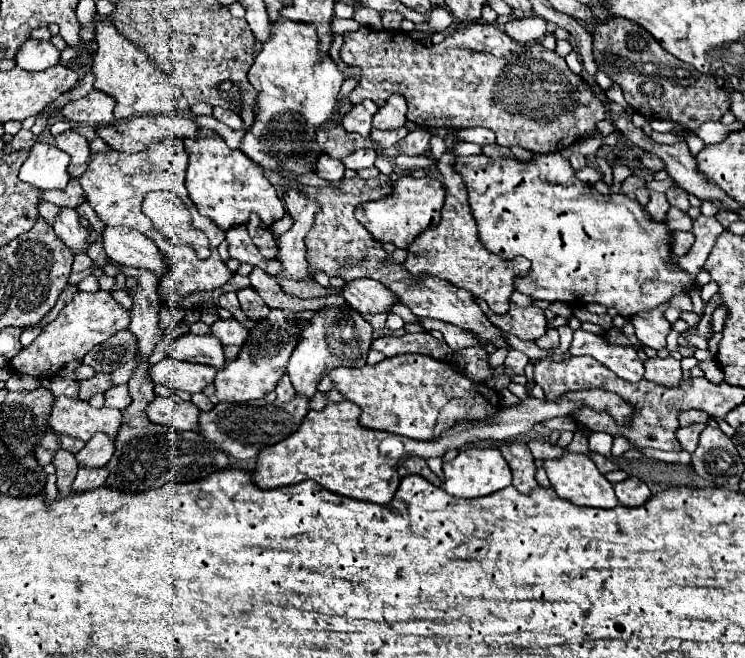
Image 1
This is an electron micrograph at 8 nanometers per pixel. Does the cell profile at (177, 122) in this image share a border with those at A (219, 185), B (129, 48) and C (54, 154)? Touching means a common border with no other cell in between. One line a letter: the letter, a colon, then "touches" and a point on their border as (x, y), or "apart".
A: touches (193, 138)
B: touches (149, 114)
C: apart

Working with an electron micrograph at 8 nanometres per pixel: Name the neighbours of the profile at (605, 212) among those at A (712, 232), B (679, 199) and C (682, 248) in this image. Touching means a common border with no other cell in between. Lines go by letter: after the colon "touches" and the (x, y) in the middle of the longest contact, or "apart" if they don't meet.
A: touches (685, 269)
B: apart
C: touches (671, 243)

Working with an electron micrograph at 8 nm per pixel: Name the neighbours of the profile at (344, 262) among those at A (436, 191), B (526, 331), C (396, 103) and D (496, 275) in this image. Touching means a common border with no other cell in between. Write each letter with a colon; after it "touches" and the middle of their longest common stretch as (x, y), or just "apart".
A: touches (360, 221)
B: touches (486, 316)
C: apart
D: touches (441, 278)

